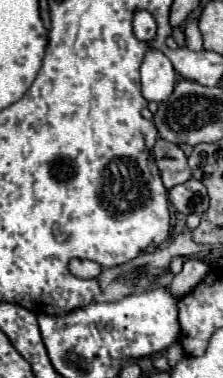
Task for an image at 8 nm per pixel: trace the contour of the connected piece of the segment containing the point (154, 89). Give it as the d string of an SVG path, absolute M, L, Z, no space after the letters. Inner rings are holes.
M148 48L148 54L144 56L140 76L142 76L142 96L148 102L166 100L176 84L176 70L172 62L160 50L152 48Z

